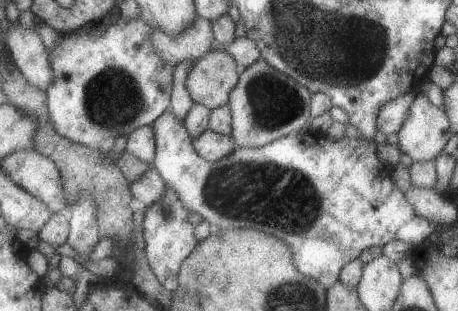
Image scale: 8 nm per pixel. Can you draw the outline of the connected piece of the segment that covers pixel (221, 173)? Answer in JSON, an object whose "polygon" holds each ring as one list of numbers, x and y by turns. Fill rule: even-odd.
{"polygon":[[168,110,157,121,152,124,155,130,156,145,157,145,157,157,154,161,154,166,159,170,159,173,163,175,166,184,169,187,175,187,175,191,179,191,179,197,183,199,183,203,191,213,197,213,201,219,205,220,208,224,213,223,219,230,231,230,234,228,241,228,250,230,263,231,263,233,269,233,269,235,275,235,279,239,283,239,293,251,293,265,297,267,297,271,301,275,306,275,308,278,314,279,321,287,326,290,331,285,335,285,338,282,339,272,341,267,345,263,357,259,363,249,367,247,381,247,385,243,390,241,403,241,407,245,418,246,424,239,431,235,435,231,435,224,430,221,426,221,423,217,415,215,415,211,410,207,409,203,405,199,405,195,401,192,391,179,390,173,393,170,392,167,379,159,377,151,375,151,376,143,371,141,355,141,355,139,349,139,347,136,341,139,327,139,321,131,303,131,303,133,293,133,286,135,285,137,270,141,265,145,257,148,247,147,235,147,234,151,225,155,223,159,215,161,215,163,209,163,203,159,202,156,194,150,193,140,189,133,187,133,186,125,183,123,183,119,179,120,173,115,171,110]]}

